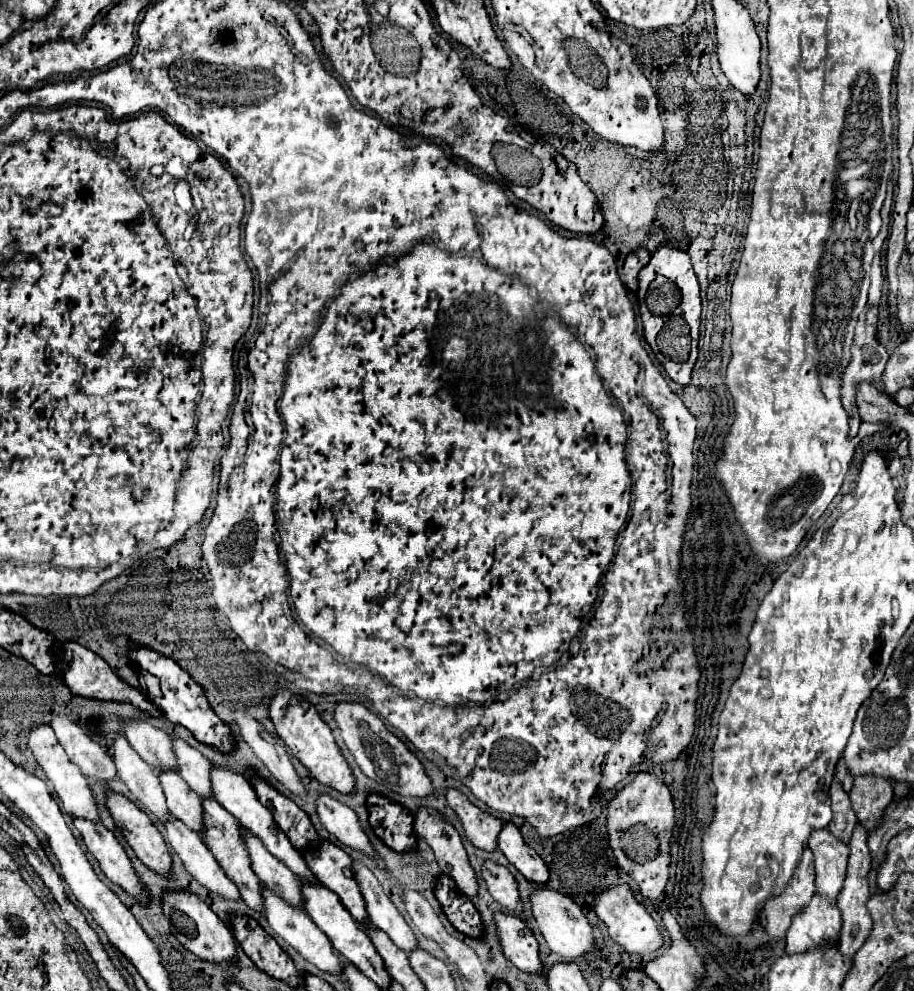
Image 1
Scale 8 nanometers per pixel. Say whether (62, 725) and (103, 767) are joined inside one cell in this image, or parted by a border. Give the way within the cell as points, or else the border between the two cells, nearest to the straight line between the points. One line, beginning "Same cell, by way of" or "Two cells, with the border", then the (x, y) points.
Same cell, by way of (83, 743)

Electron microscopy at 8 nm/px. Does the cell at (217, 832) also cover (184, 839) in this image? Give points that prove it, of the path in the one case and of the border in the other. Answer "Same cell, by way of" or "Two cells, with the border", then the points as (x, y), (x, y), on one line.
Two cells, with the border (200, 834), (204, 844), (208, 846), (209, 851), (211, 851), (217, 863), (219, 863), (221, 869), (237, 886), (240, 898)

